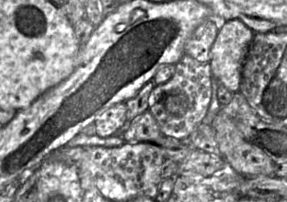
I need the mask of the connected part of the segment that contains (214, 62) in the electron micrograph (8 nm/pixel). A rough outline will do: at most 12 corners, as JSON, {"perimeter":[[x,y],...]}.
{"perimeter":[[238,19],[220,21],[210,48],[212,76],[239,92],[254,34]]}

